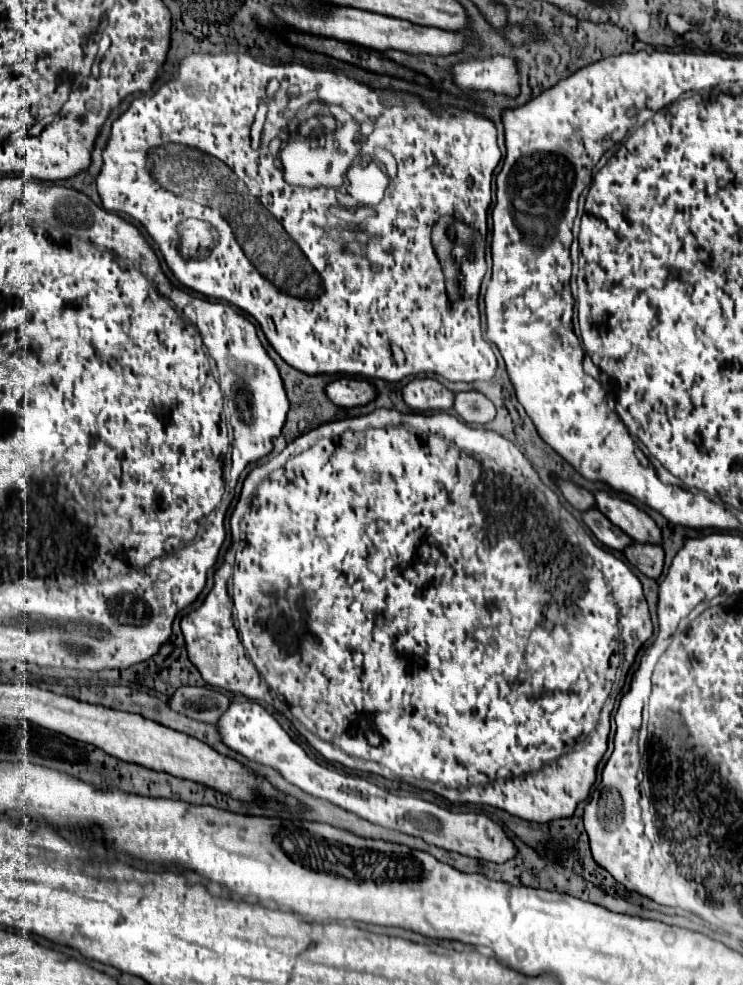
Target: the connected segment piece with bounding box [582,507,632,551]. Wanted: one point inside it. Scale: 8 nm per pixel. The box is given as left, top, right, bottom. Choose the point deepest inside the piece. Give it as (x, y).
(611, 536)

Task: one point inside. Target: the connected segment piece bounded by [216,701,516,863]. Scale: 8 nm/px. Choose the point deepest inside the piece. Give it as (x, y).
(247, 728)

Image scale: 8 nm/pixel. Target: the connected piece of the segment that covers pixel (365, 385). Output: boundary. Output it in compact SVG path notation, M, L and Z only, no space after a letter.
M342 377L326 385L326 395L336 407L356 407L374 399L374 387L368 381Z

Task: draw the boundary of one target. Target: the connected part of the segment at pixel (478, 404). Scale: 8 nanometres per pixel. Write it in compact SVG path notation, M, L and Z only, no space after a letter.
M478 391L456 393L454 411L470 425L484 425L484 423L492 421L494 415L496 415L496 409L490 403L490 399L486 399Z

